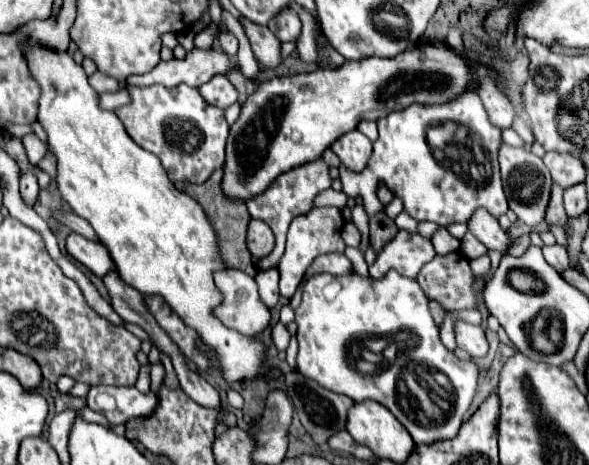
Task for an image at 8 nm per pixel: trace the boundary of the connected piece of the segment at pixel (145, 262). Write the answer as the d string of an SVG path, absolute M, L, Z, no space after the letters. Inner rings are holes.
M32 41L22 43L22 49L30 75L38 81L42 91L38 123L44 127L48 135L48 149L56 157L56 185L62 199L78 217L86 219L96 229L100 241L108 247L120 277L128 285L144 295L162 295L164 301L168 301L168 305L184 319L184 323L198 331L200 339L210 347L210 351L214 351L214 357L218 359L228 383L256 377L258 365L264 359L264 345L258 339L244 337L224 327L212 315L212 309L222 301L222 295L214 287L212 273L224 267L224 261L218 253L216 233L202 207L192 197L180 193L174 187L156 155L132 143L114 111L104 111L100 107L100 95L90 87L82 65L78 65L72 55L68 55L68 51L54 51L46 45L36 47Z

